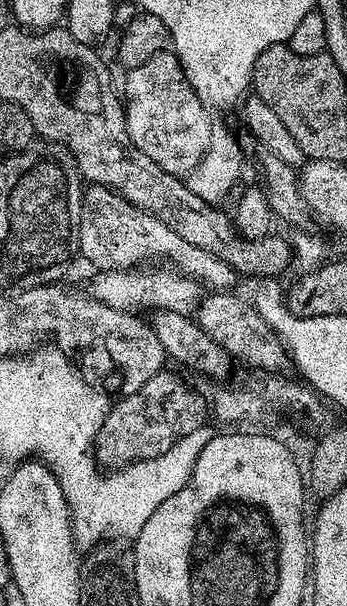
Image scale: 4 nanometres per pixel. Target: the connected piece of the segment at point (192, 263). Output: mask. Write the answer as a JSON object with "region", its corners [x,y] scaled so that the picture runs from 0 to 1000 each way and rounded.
{"region":[[[271,304],[251,307],[239,317],[219,408],[233,426],[239,421],[282,447],[369,447],[406,442],[412,436],[441,436],[432,434],[441,427],[493,427],[522,452],[568,464],[585,475],[605,474],[594,477],[628,483],[671,475],[663,472],[692,460],[686,449],[634,431],[634,424],[588,411],[565,411],[565,404],[542,404],[530,391],[496,384],[484,371],[380,338],[354,322]]]}

